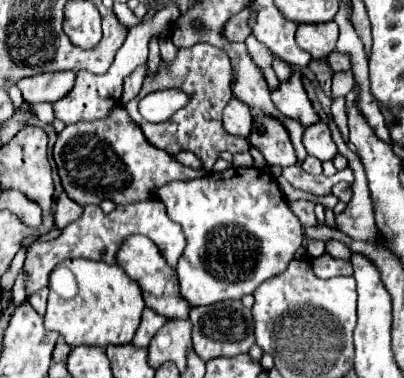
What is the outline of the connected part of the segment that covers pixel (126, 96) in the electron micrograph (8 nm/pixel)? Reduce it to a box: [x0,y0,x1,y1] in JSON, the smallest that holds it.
[122,67,144,103]

